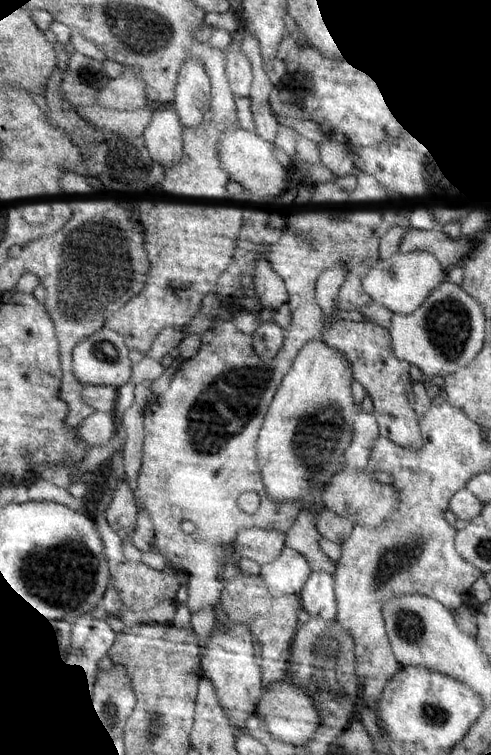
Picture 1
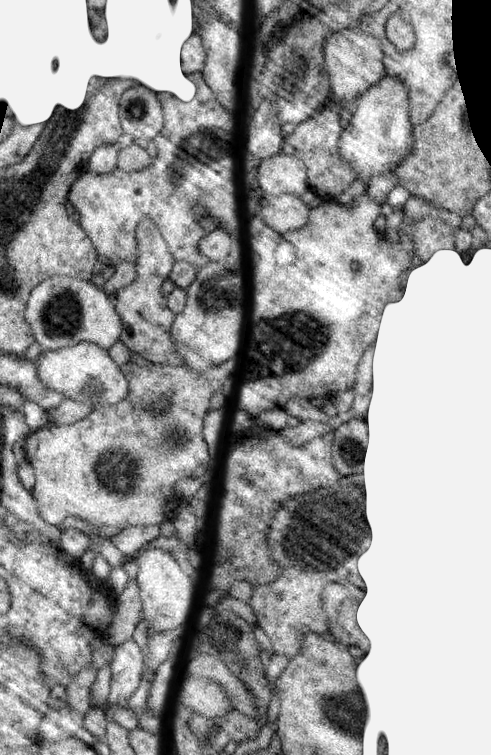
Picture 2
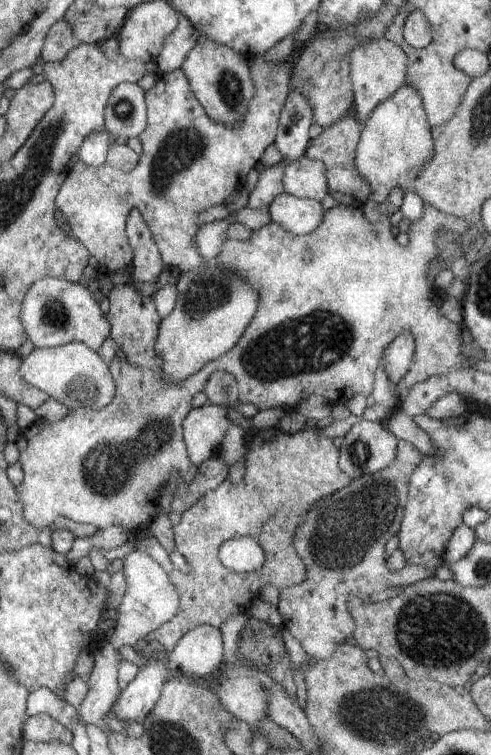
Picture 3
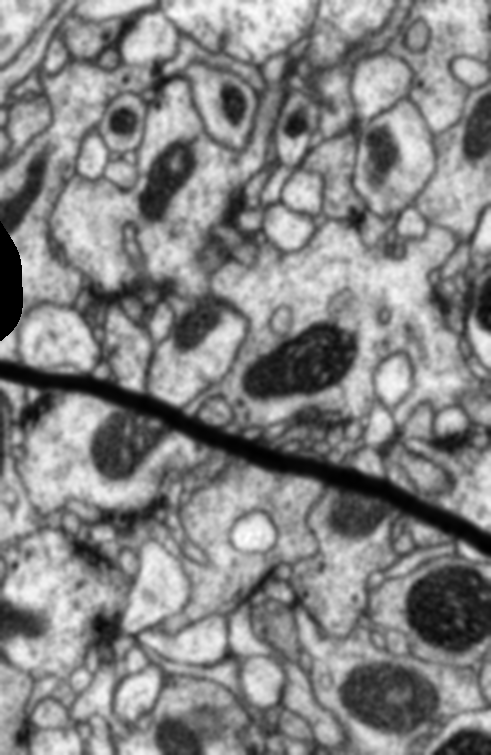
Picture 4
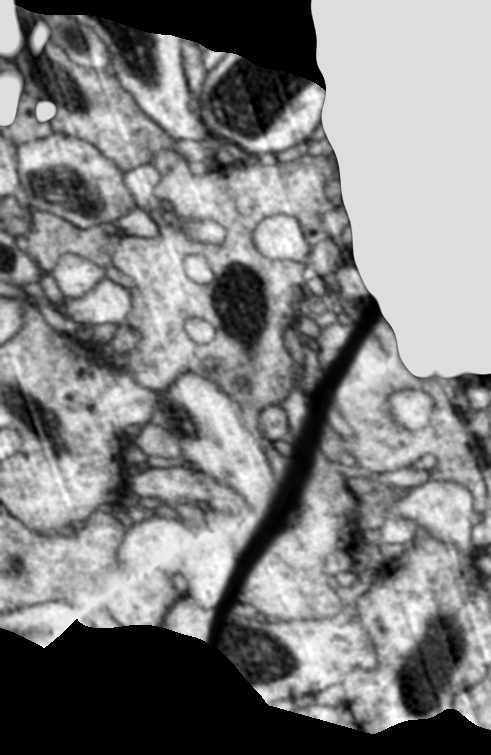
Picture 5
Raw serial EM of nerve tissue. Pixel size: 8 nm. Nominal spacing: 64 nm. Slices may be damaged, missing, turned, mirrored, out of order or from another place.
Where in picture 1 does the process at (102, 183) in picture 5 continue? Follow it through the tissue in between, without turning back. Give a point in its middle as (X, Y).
(228, 662)

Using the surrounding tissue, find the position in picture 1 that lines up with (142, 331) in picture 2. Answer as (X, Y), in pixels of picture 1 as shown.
(371, 346)

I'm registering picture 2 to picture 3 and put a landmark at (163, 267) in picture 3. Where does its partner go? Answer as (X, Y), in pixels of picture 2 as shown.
(176, 268)

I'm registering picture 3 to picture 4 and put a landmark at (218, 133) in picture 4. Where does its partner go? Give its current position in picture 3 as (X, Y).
(221, 123)

